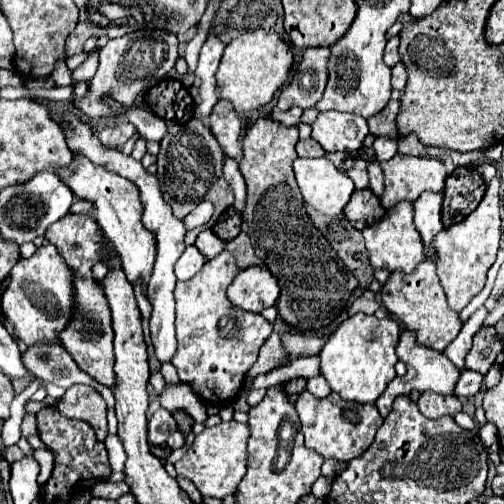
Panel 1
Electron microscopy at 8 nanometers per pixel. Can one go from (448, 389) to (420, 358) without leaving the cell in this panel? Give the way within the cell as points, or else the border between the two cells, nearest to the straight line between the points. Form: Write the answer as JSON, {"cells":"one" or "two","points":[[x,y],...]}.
{"cells":"one","points":[[425,369]]}

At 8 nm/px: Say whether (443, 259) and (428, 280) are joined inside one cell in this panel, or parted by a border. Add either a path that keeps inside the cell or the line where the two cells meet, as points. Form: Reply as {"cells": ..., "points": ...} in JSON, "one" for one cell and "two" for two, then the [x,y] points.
{"cells":"two","points":[[425,260],[434,262],[436,273],[440,278],[447,297],[448,305],[459,313]]}

